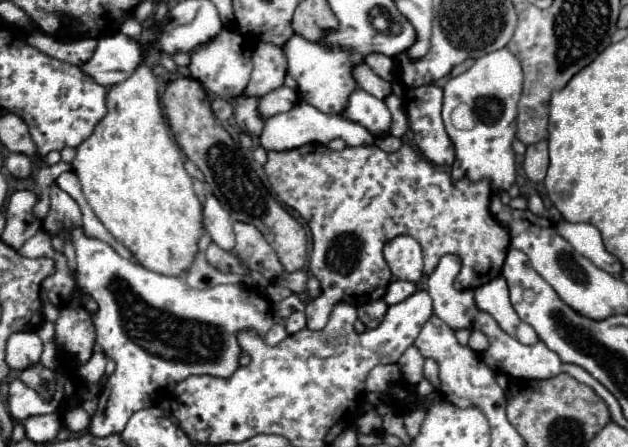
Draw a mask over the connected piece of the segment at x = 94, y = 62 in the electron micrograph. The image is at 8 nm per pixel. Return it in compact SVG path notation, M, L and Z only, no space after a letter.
M113 34L99 40L99 46L91 60L83 64L83 70L95 78L101 86L113 86L127 80L145 58L145 46L131 36Z

